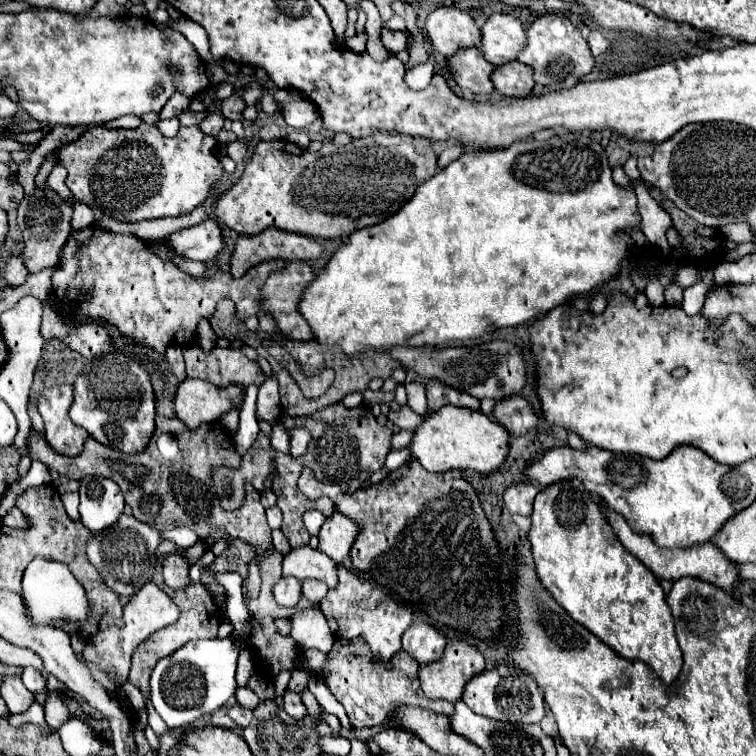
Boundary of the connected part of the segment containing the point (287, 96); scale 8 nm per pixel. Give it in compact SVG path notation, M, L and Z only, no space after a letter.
M275 90L273 98L277 102L277 108L279 108L283 120L291 128L305 128L307 124L311 124L313 120L319 118L315 106L299 94L291 94L287 90Z

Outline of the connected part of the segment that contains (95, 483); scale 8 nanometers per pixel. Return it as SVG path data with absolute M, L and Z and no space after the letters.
M95 478L91 482L81 480L81 522L91 532L101 532L113 526L123 514L125 500L121 488L107 478Z

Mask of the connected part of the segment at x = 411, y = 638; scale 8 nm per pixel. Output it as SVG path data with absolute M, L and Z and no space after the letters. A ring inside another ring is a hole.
M415 620L403 634L403 650L409 652L419 664L431 664L443 656L445 636L429 624Z

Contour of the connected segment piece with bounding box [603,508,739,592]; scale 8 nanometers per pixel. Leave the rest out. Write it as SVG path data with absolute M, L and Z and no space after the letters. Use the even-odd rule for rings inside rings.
M609 508L609 510L603 510L603 514L607 516L607 520L609 520L609 524L613 526L613 530L615 530L615 534L617 534L617 538L621 540L621 544L623 544L635 558L639 558L659 580L665 578L665 580L675 582L675 580L679 580L679 578L683 578L683 576L693 576L693 578L707 580L707 582L711 582L711 584L715 584L715 586L719 586L719 588L723 588L723 590L727 590L727 592L731 592L731 590L733 590L733 584L739 580L739 572L737 572L737 568L735 568L735 562L729 562L727 556L725 556L713 542L709 542L709 544L697 544L697 548L687 548L687 550L683 550L683 548L673 548L673 550L663 548L663 550L661 550L661 548L657 548L657 546L653 544L653 540L635 534L635 532L627 526L627 522L625 522L625 518L623 518L621 514L613 512L611 508Z

